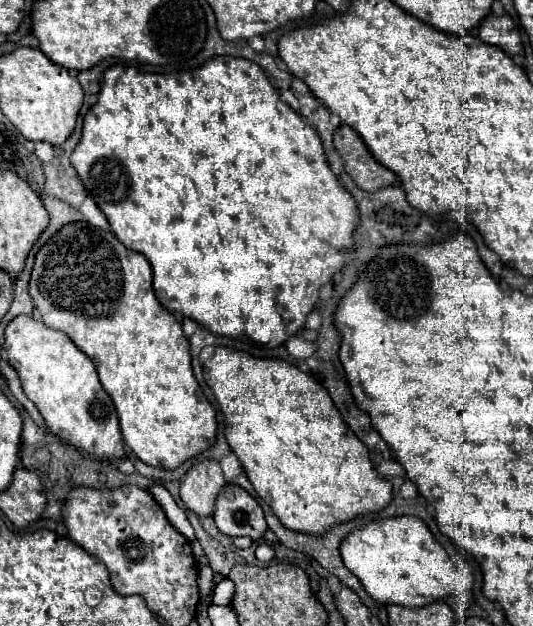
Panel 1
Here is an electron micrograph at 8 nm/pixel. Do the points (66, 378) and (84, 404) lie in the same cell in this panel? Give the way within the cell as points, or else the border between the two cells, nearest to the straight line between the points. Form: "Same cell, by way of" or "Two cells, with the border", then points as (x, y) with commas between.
Same cell, by way of (74, 393)

